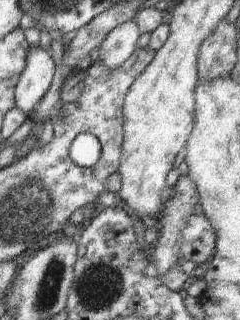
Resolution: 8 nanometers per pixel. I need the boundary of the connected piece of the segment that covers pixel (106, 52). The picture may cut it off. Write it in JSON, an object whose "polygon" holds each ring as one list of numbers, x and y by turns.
{"polygon":[[135,20,125,22,109,32,99,47,99,62,107,70,115,70,131,58,137,49,140,32]]}

